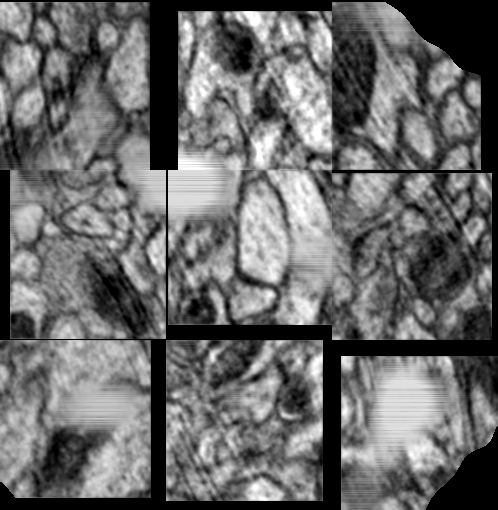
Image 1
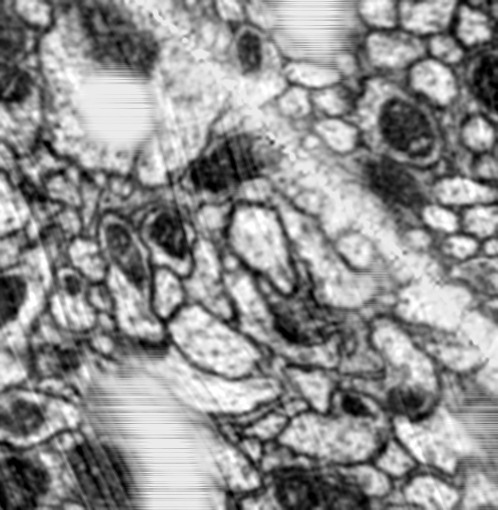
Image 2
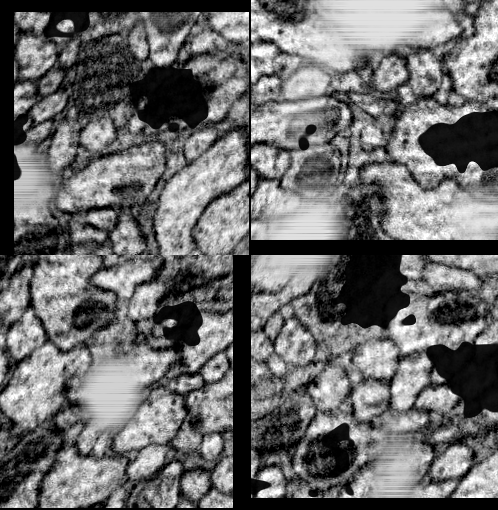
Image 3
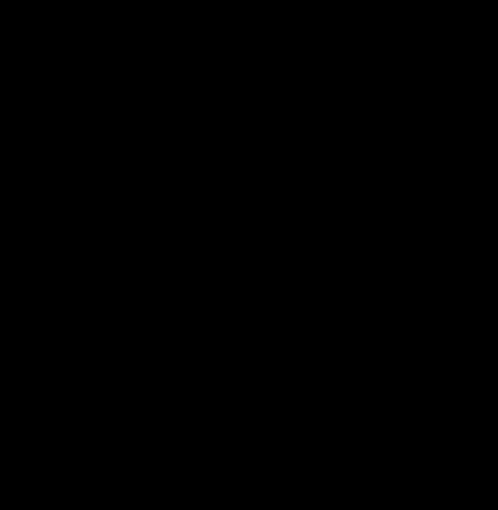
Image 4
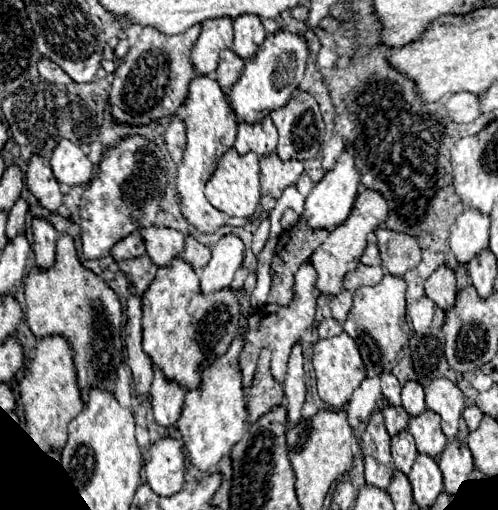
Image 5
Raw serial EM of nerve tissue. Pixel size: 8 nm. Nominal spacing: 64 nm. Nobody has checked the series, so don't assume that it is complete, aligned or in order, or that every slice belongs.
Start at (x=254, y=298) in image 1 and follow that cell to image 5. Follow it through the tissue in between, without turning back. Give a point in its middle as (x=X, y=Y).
(x=262, y=140)

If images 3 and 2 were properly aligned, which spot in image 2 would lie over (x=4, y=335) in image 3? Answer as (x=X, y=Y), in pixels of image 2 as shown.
(x=392, y=480)

